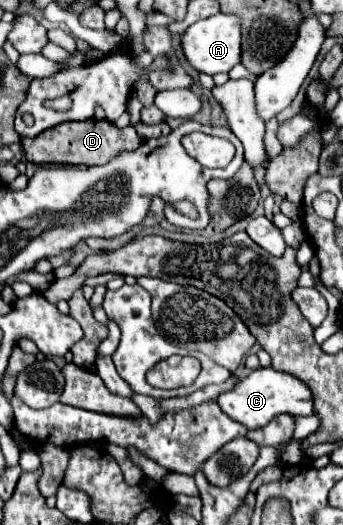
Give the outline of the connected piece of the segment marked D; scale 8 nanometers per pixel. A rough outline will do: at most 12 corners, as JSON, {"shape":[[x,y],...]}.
{"shape":[[97,119],[21,139],[37,165],[105,165],[143,139]]}

